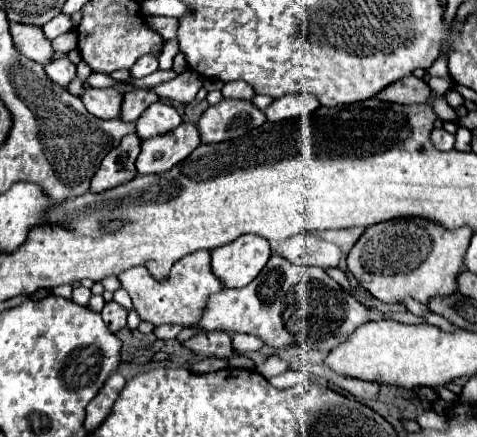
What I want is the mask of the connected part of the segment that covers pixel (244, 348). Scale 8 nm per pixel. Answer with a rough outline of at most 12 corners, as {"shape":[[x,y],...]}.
{"shape":[[233,334],[233,350],[259,350],[263,342],[257,336]]}

